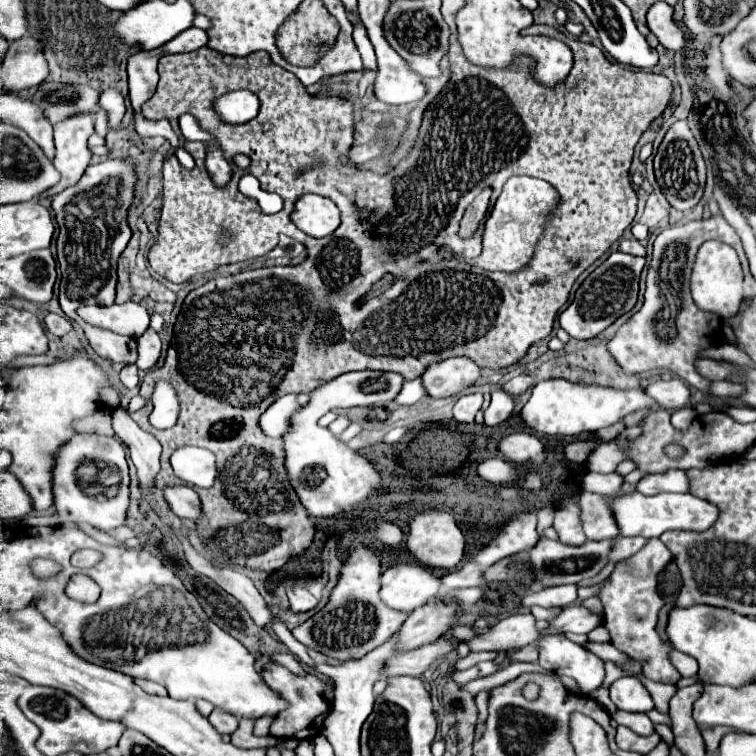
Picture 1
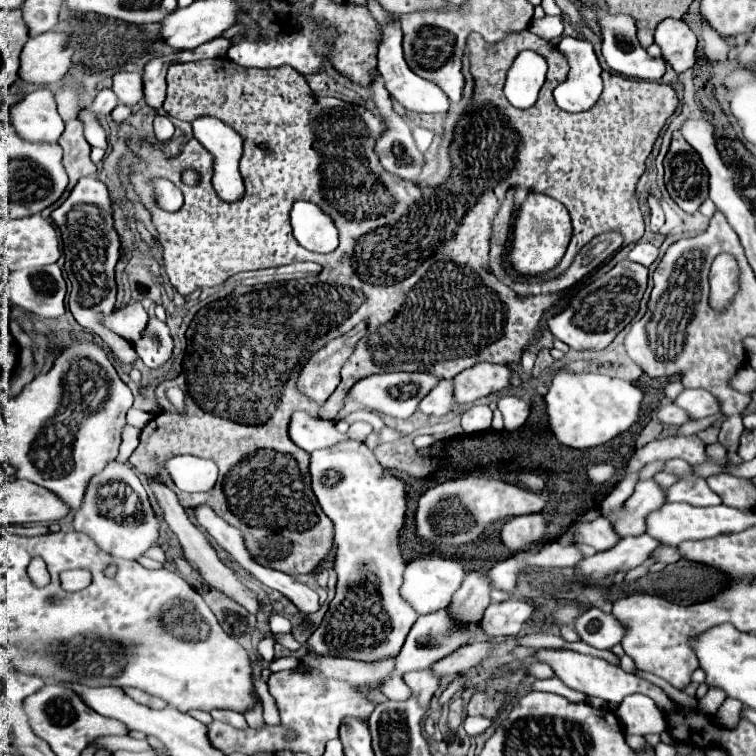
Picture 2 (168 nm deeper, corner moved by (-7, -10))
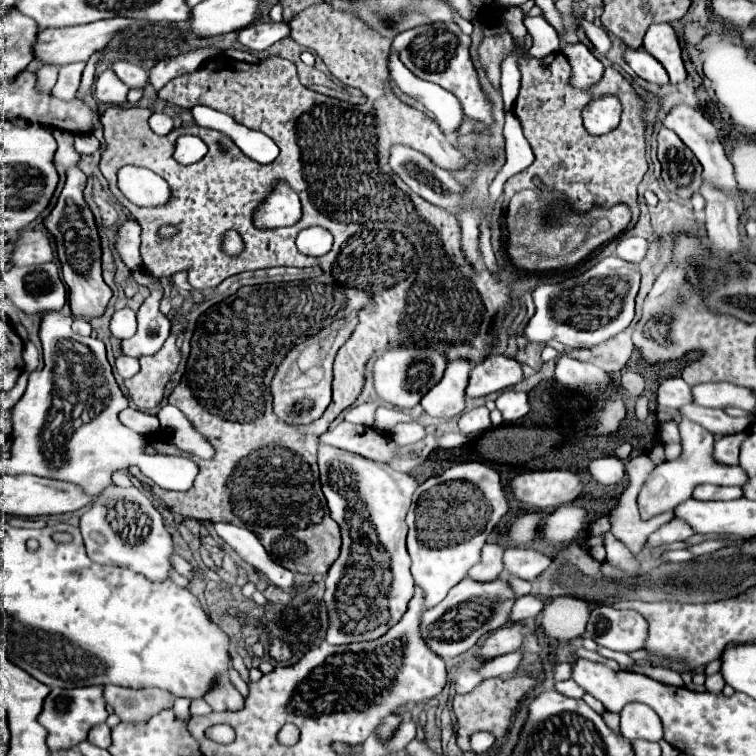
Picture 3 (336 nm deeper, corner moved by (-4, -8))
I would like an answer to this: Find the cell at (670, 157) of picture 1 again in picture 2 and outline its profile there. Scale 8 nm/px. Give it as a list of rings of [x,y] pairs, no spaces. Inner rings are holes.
[[[673,132],[663,164],[667,192],[681,210],[695,212],[707,198],[707,168],[679,132]]]

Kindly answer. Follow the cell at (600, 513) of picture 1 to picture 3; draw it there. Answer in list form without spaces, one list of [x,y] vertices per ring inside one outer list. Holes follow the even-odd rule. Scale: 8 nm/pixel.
[[[690,420],[680,422],[680,436],[682,436],[682,456],[678,462],[664,462],[656,466],[642,486],[638,495],[638,507],[640,517],[649,520],[667,510],[674,509],[676,504],[688,500],[692,496],[692,488],[698,484],[720,484],[720,486],[744,486],[748,482],[748,474],[740,466],[722,466],[712,460],[712,444],[714,444],[714,434],[708,432],[706,428],[700,428],[700,424],[692,424]]]

